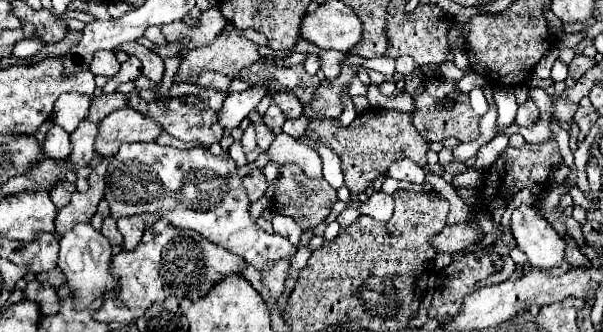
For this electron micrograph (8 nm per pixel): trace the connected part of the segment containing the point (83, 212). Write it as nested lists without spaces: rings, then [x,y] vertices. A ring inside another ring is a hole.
[[[100,157],[100,163],[92,169],[92,173],[88,177],[90,189],[84,193],[74,191],[70,197],[70,203],[58,211],[58,217],[56,217],[56,233],[58,235],[72,229],[72,225],[78,221],[92,219],[100,199],[104,197],[104,173],[106,173],[108,161],[110,161],[108,157]]]

